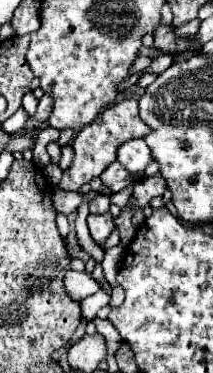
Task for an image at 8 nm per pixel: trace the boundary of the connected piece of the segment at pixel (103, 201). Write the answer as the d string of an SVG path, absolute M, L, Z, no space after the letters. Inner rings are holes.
M97 194L97 196L89 202L89 210L91 210L91 212L99 212L99 214L107 212L107 210L109 210L109 196Z

